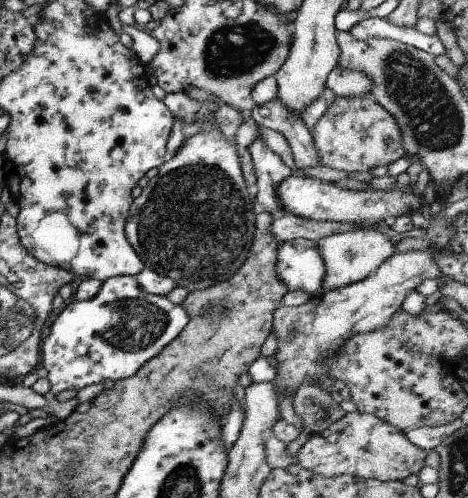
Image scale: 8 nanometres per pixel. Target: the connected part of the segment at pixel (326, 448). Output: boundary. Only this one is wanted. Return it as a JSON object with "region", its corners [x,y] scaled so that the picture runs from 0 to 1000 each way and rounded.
{"region":[[[761,823],[737,829],[701,863],[660,876],[660,884],[630,912],[630,926],[643,940],[692,958],[737,952],[780,964],[848,968],[874,952],[891,952],[904,940],[912,910],[878,892],[850,859],[831,855],[795,831]]]}

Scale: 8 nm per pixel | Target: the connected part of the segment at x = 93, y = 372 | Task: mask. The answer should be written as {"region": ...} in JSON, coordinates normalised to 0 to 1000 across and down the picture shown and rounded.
{"region":[[[254,552],[222,562],[194,602],[143,608],[109,647],[100,675],[88,681],[88,735],[100,747],[107,787],[118,795],[135,783],[173,783],[177,775],[212,771],[220,763],[246,767],[284,755],[387,667],[400,645],[400,629],[387,612],[365,608],[353,594],[310,586],[288,554]]]}

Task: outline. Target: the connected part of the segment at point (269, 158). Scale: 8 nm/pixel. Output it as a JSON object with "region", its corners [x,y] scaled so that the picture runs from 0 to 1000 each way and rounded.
{"region":[[[558,271],[528,293],[528,305],[536,313],[541,345],[545,345],[547,402],[562,410],[585,438],[609,432],[611,428],[600,422],[592,406],[588,382],[609,361],[609,355],[622,349],[622,343],[596,319],[596,311],[583,307],[566,291]]]}

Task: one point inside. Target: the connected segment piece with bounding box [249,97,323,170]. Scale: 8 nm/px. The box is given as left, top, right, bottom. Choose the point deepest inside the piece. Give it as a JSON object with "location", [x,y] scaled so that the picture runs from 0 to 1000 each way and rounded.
{"location":[581,229]}

